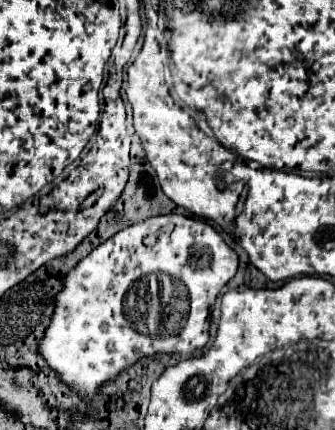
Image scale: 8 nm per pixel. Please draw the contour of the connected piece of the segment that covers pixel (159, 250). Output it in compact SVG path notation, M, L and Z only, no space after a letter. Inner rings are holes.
M158 215L118 231L98 245L62 279L62 291L54 297L54 313L38 341L38 355L56 373L70 393L92 403L100 389L142 357L158 353L194 353L208 343L210 307L222 287L236 275L238 255L206 223L184 215Z

